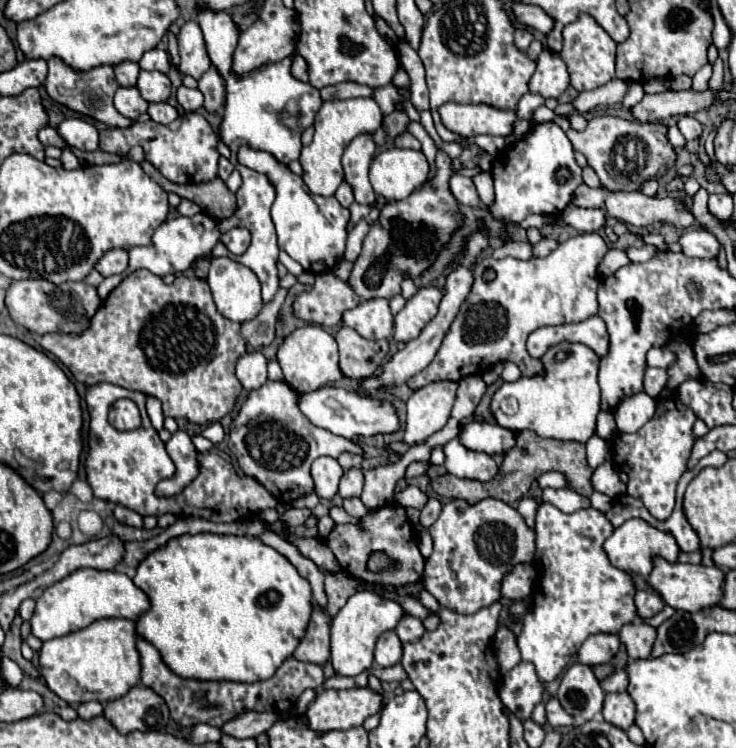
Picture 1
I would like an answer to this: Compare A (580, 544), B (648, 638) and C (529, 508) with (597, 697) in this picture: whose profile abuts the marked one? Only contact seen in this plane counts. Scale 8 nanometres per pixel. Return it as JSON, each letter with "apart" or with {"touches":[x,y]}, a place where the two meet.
{"A":{"touches":[567,666]},"B":"apart","C":"apart"}

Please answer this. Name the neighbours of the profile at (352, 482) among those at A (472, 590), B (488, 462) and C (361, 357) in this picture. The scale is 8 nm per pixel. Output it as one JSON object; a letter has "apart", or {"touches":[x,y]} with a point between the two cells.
{"A":"apart","B":"apart","C":"apart"}

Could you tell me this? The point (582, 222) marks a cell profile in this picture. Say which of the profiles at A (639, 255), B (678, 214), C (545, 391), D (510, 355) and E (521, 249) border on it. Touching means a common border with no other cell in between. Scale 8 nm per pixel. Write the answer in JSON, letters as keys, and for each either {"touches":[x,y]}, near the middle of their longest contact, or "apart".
{"A":"apart","B":{"touches":[591,207]},"C":"apart","D":{"touches":[586,232]},"E":"apart"}

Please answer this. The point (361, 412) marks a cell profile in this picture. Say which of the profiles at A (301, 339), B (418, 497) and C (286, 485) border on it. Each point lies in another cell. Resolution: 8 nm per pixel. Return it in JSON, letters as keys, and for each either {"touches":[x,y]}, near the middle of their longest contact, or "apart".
{"A":{"touches":[316,389]},"B":"apart","C":{"touches":[317,425]}}

